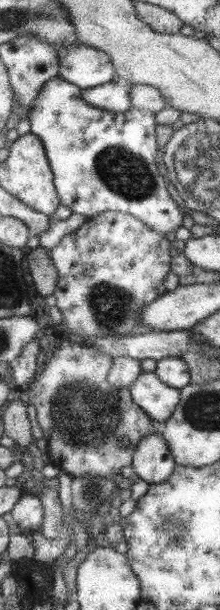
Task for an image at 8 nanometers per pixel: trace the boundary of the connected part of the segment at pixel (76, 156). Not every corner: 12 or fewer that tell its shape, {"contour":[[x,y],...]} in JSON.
{"contour":[[58,76],[30,104],[61,203],[164,235],[185,203],[154,113],[88,105]]}

